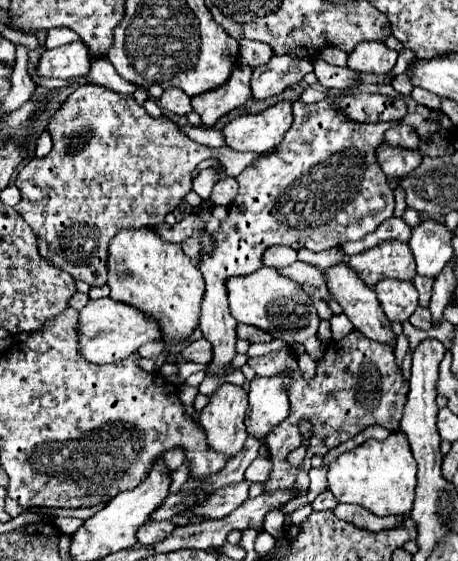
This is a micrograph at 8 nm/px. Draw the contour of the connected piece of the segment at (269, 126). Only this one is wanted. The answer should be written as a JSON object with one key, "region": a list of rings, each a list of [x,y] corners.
{"region":[[[278,101],[256,115],[240,115],[224,127],[226,145],[236,151],[264,153],[280,145],[292,125],[292,103]]]}

